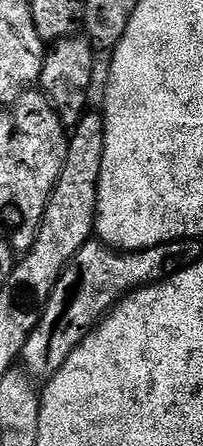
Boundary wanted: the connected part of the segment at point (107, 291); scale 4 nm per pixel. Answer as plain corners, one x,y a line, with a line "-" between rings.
91,239
67,266
49,298
53,324
51,330
60,339
75,337
76,346
84,345
87,338
103,324
115,306
132,291
149,285
160,285
171,291
176,288
178,266
161,265
157,255
145,251
114,251
98,240

